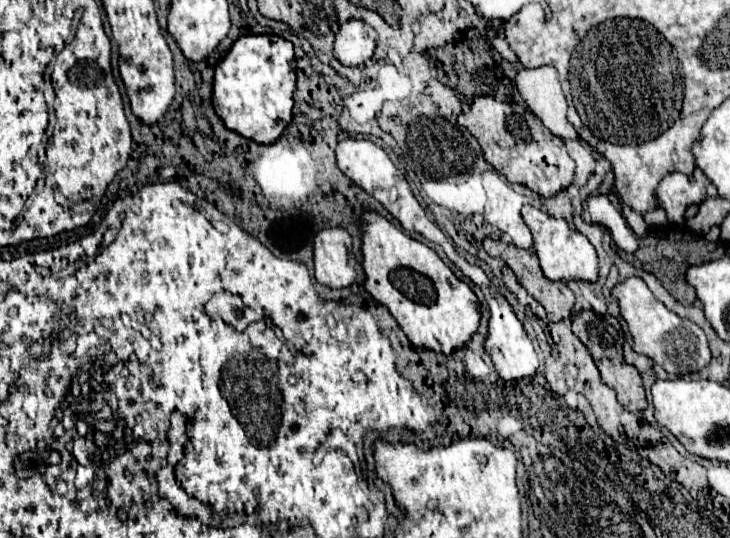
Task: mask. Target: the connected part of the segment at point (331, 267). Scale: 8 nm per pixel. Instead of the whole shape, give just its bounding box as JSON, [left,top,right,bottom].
[314,227,356,289]

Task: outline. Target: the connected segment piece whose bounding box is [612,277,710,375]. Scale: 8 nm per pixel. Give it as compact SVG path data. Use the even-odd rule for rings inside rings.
M628 277L612 289L612 297L620 305L620 315L628 323L634 351L650 357L670 375L688 375L704 369L710 363L710 349L704 331L690 319L682 319L660 303L640 277Z

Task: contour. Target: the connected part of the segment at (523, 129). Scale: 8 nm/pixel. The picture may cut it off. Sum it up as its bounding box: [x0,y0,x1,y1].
[458,97,574,197]

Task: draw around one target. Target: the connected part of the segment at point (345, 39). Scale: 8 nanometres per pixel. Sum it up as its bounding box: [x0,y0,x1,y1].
[334,19,376,67]

